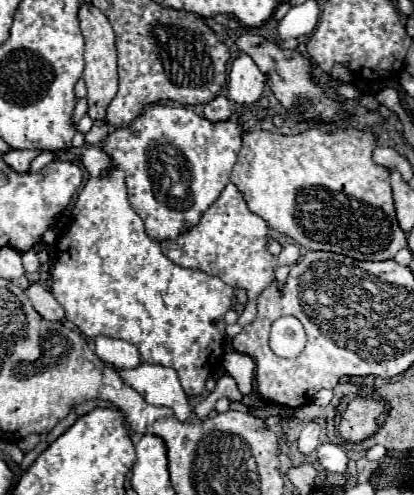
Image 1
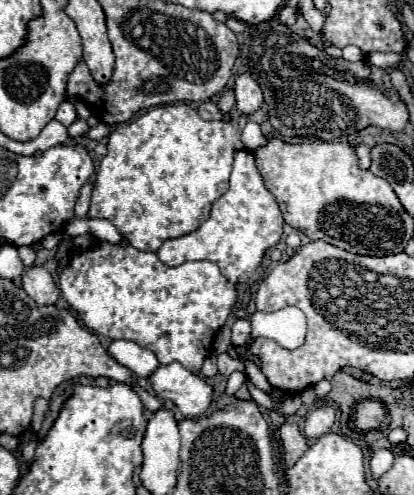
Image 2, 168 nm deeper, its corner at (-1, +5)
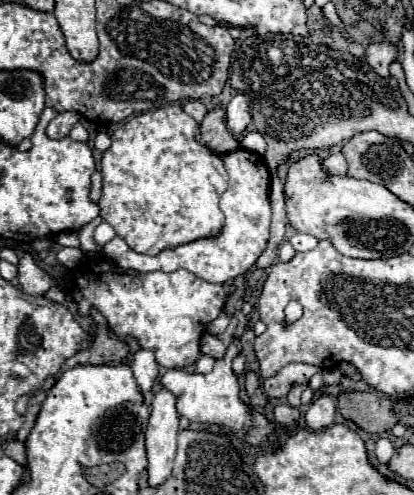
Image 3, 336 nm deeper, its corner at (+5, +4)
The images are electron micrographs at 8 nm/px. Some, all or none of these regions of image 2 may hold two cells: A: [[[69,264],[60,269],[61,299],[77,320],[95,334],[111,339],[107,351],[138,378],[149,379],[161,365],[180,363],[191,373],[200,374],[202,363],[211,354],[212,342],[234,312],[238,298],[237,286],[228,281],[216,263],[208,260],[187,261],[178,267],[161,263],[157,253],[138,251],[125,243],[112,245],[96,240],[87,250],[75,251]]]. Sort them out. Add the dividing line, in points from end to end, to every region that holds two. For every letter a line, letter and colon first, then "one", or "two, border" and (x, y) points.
A: two, border (112, 340), (126, 339), (137, 342), (150, 350), (160, 363)

